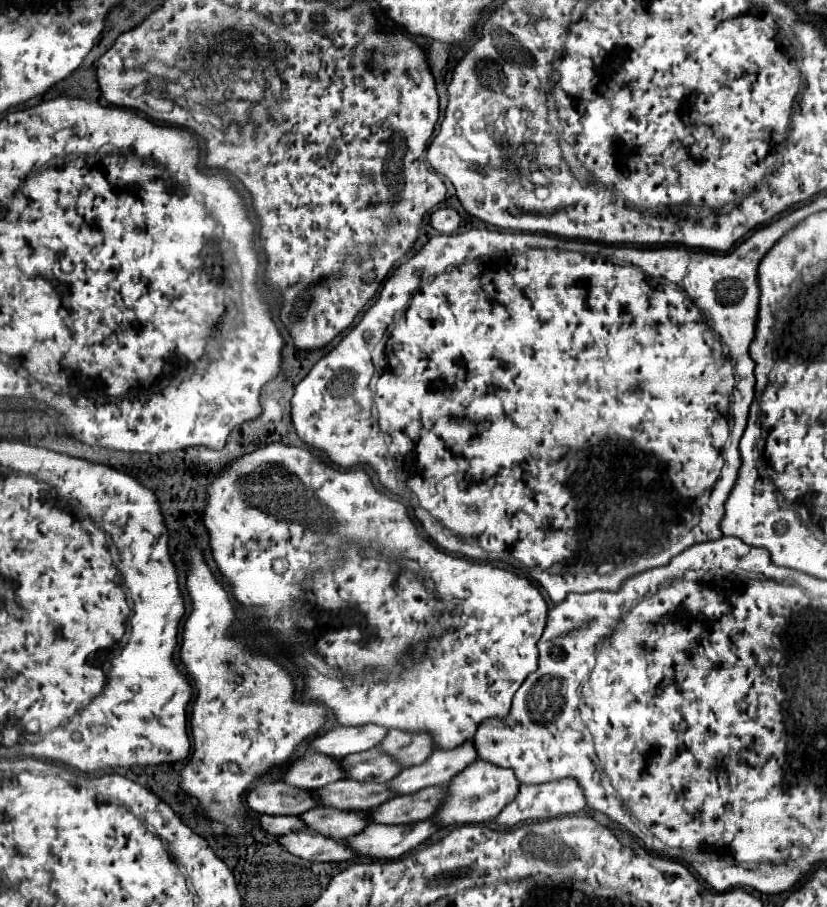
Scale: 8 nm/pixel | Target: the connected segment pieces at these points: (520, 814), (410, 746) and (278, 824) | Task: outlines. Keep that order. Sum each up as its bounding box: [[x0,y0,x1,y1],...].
[[493,779,585,829],[379,729,433,767],[257,815,305,837]]

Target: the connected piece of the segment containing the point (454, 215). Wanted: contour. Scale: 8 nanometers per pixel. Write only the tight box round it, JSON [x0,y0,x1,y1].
[431,209,461,233]

